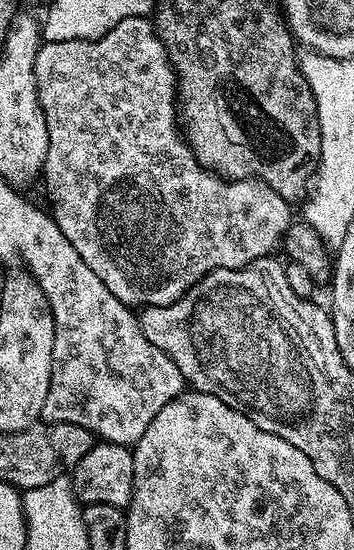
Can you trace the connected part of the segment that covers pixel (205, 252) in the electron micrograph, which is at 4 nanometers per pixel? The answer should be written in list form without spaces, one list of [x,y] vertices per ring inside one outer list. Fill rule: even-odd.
[[[133,16],[132,18],[124,18],[124,22],[120,22],[108,34],[104,34],[98,40],[69,40],[68,42],[45,42],[45,51],[54,52],[54,108],[52,106],[46,108],[46,125],[52,129],[52,168],[54,164],[54,177],[50,180],[50,188],[54,191],[54,208],[52,207],[52,215],[57,220],[60,230],[68,238],[68,242],[72,242],[72,246],[76,246],[76,254],[80,254],[80,258],[84,258],[84,262],[88,262],[88,267],[92,269],[92,274],[96,274],[96,278],[100,278],[100,282],[104,282],[104,286],[108,286],[108,290],[112,290],[112,294],[116,294],[116,298],[120,298],[120,302],[131,306],[145,306],[147,308],[155,308],[156,306],[164,306],[176,302],[183,294],[188,291],[193,284],[204,279],[210,272],[214,272],[217,268],[243,268],[245,264],[250,264],[253,260],[259,260],[265,256],[271,255],[275,250],[274,247],[283,243],[286,231],[291,226],[292,217],[290,217],[291,201],[285,200],[280,194],[276,194],[276,190],[272,190],[272,186],[268,186],[259,180],[227,180],[211,172],[194,157],[194,151],[186,142],[186,137],[180,131],[180,109],[176,103],[178,99],[178,78],[174,73],[174,67],[170,64],[168,50],[164,46],[164,42],[158,37],[158,30],[154,26],[153,19],[144,16]]]

